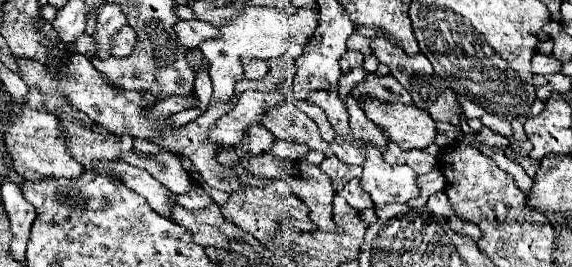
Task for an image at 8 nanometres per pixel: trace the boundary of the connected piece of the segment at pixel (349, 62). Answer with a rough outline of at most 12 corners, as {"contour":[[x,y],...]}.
{"contour":[[348,50],[340,58],[340,70],[346,74],[354,66],[362,66],[364,56]]}

